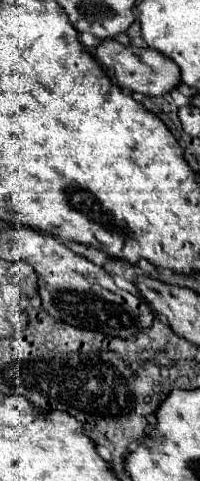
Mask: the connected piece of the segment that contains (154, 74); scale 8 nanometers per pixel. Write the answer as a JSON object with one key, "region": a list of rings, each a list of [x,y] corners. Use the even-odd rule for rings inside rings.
{"region":[[[103,39],[93,53],[95,61],[101,65],[103,71],[113,71],[117,85],[125,91],[139,91],[143,95],[163,95],[167,91],[171,91],[177,83],[179,83],[179,67],[175,67],[173,63],[167,63],[167,59],[163,59],[163,55],[159,55],[157,51],[151,51],[149,47],[125,47],[121,43],[117,43],[115,39]]]}

